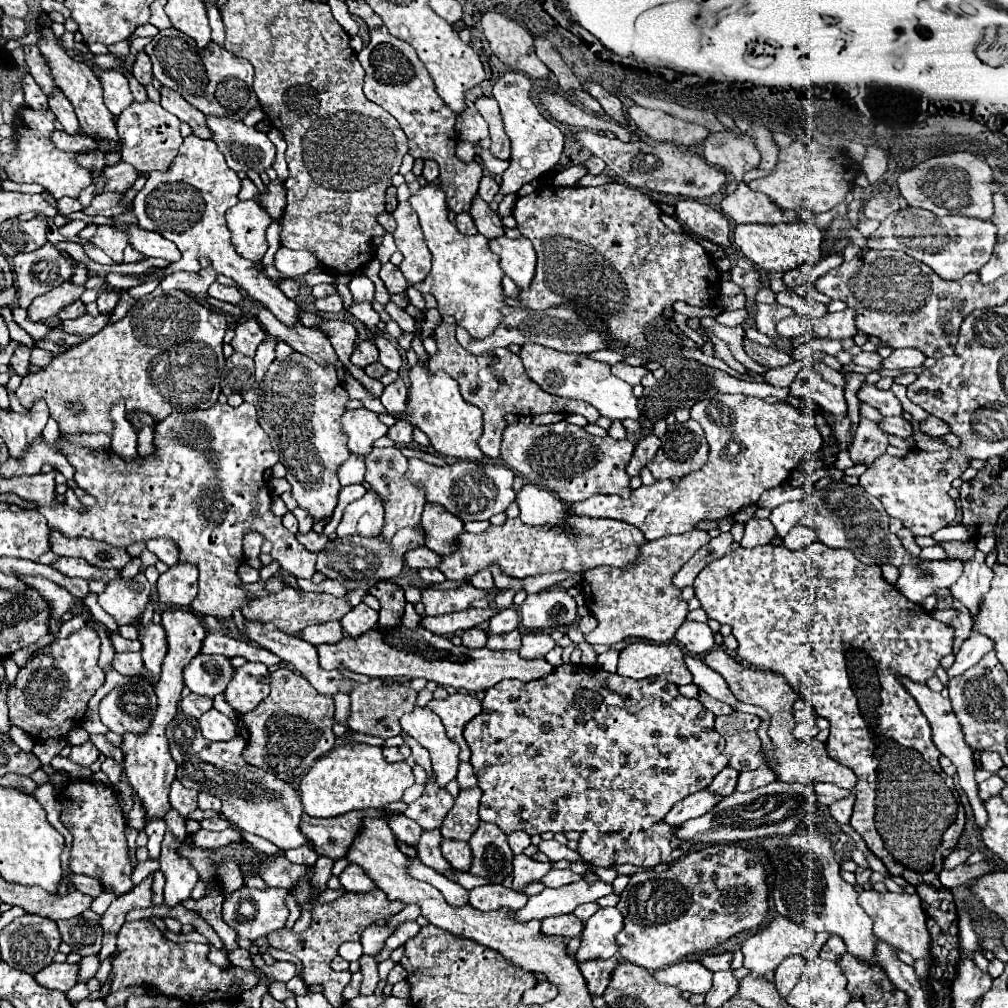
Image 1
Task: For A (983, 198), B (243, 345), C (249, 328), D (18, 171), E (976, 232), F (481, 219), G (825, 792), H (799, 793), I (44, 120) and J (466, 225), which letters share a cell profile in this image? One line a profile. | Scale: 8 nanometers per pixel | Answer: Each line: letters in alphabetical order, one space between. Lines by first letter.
A
B C
D I
E
F
G
H
J

